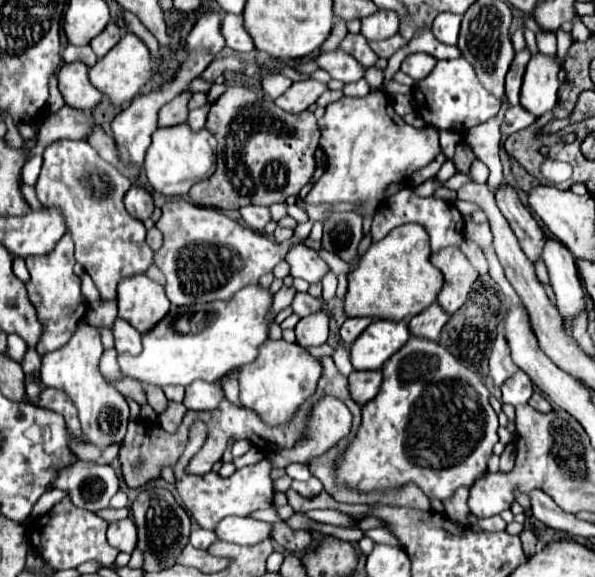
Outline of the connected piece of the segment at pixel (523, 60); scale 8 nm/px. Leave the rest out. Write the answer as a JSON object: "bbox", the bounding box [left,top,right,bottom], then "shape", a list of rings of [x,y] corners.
{"bbox":[506,49,530,105],"shape":[[[528,49],[516,53],[510,71],[506,75],[506,99],[510,101],[510,105],[520,105],[520,87],[522,87],[522,79],[526,73],[526,65],[530,61],[530,53]]]}

